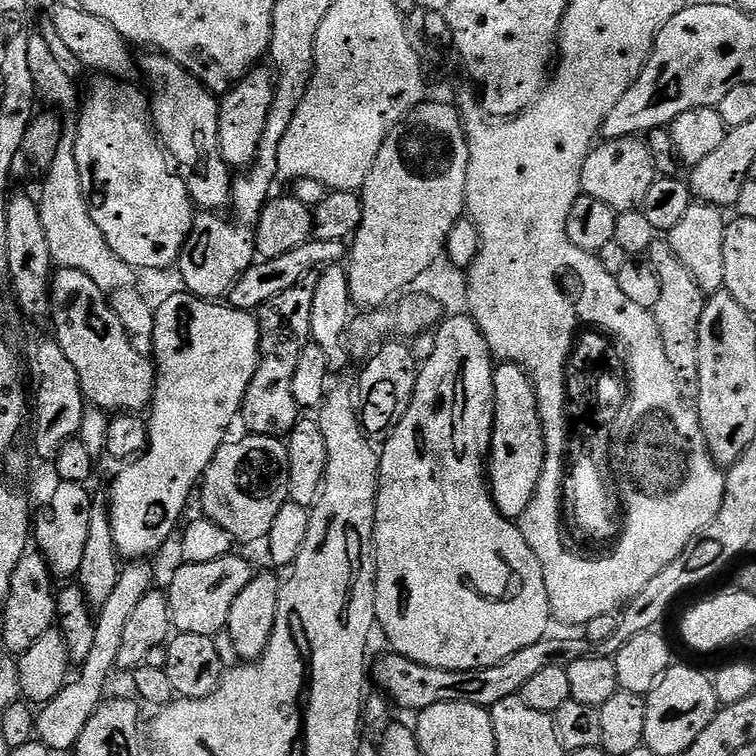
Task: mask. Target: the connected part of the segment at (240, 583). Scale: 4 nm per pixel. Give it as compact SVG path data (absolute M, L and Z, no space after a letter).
M236 554L198 565L181 563L179 567L166 587L172 627L177 633L202 634L214 638L227 629L230 606L234 606L234 598L238 598L238 594L242 594L242 590L246 590L252 581L254 568Z

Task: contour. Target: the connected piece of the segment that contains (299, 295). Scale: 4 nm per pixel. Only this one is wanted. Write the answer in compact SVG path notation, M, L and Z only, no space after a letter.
M305 282L286 290L257 309L260 330L260 362L254 378L240 403L239 419L254 436L287 437L302 409L294 402L293 380L298 358L305 345L311 341L311 307L314 302L314 283Z

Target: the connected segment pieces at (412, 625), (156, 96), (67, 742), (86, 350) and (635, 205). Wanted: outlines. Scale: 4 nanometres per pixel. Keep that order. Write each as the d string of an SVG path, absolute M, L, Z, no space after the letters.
M467 314L461 316L452 316L443 321L435 329L436 345L434 346L434 354L428 361L421 363L418 368L416 378L416 393L412 396L410 406L406 410L403 418L396 423L390 435L383 441L384 452L379 453L380 458L380 484L376 488L376 519L374 521L374 555L376 558L376 622L379 631L384 631L384 636L388 639L388 648L398 653L400 656L410 658L414 662L418 662L422 666L430 666L438 670L450 670L451 672L469 672L470 670L478 670L486 666L494 666L498 662L502 662L506 658L510 658L510 654L518 654L518 650L526 650L526 646L534 646L534 642L543 640L549 635L550 628L548 623L553 623L552 607L548 601L546 594L546 582L544 581L544 571L538 562L538 558L534 554L534 550L530 550L530 546L526 542L526 538L520 532L519 527L513 521L507 520L505 516L498 511L492 501L492 493L488 490L488 477L486 475L486 465L488 462L488 447L490 446L490 438L492 437L492 423L494 422L494 357L490 349L486 346L486 338L478 330L478 326L472 317Z
M152 54L149 57L144 72L148 75L146 92L150 97L150 119L154 131L169 157L184 167L182 172L188 181L193 205L200 210L219 213L224 210L220 208L229 207L234 176L220 153L220 105L217 97L202 81L194 78L194 74L168 56Z
M132 564L121 571L118 578L118 586L110 593L110 598L98 610L96 616L96 629L94 630L94 647L90 654L79 665L80 672L71 677L68 683L49 704L43 705L36 712L36 736L48 747L49 753L71 753L75 749L78 738L82 736L82 730L91 722L92 715L99 712L104 700L104 687L108 684L108 675L117 671L116 659L118 650L122 646L122 633L126 630L126 621L134 612L138 602L153 591L152 568L148 564Z
M60 268L53 275L50 324L56 327L54 339L62 354L70 358L91 407L105 408L108 414L140 414L151 405L156 389L155 363L130 346L109 297L81 270Z
M627 136L597 143L582 162L580 190L583 195L606 202L617 214L643 209L646 194L658 178L656 158L640 136Z

